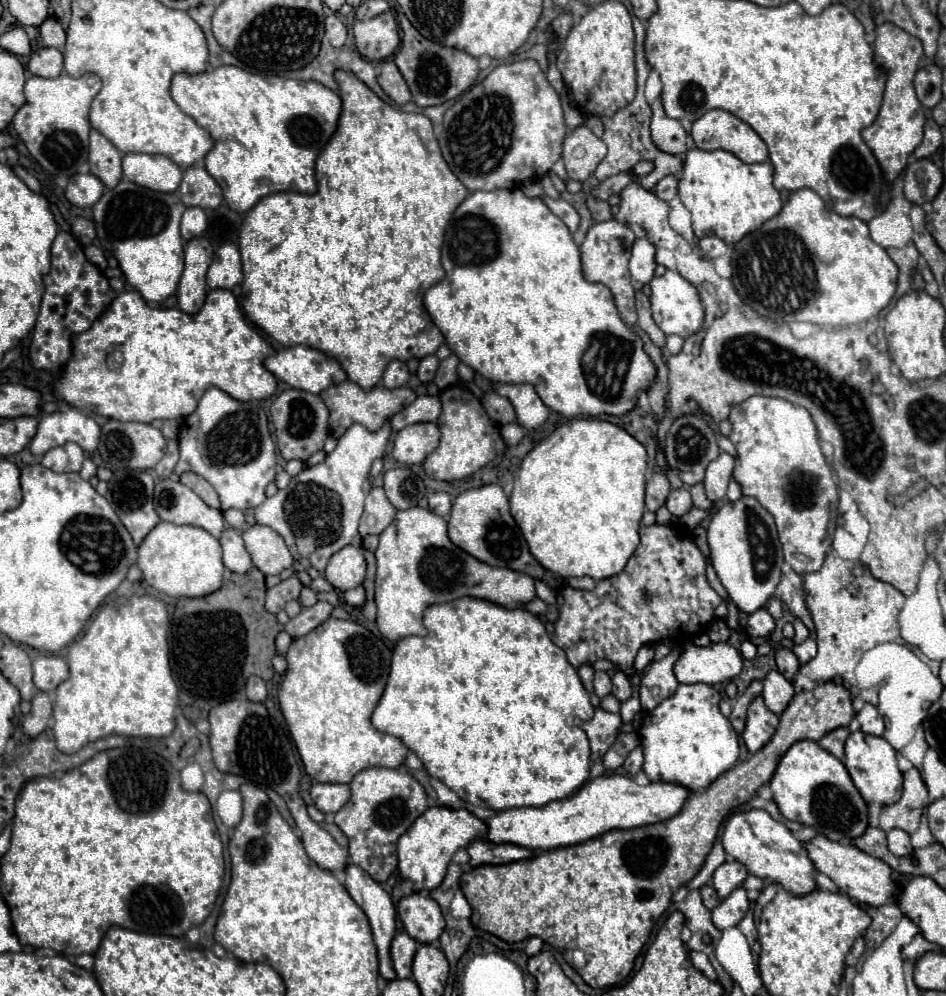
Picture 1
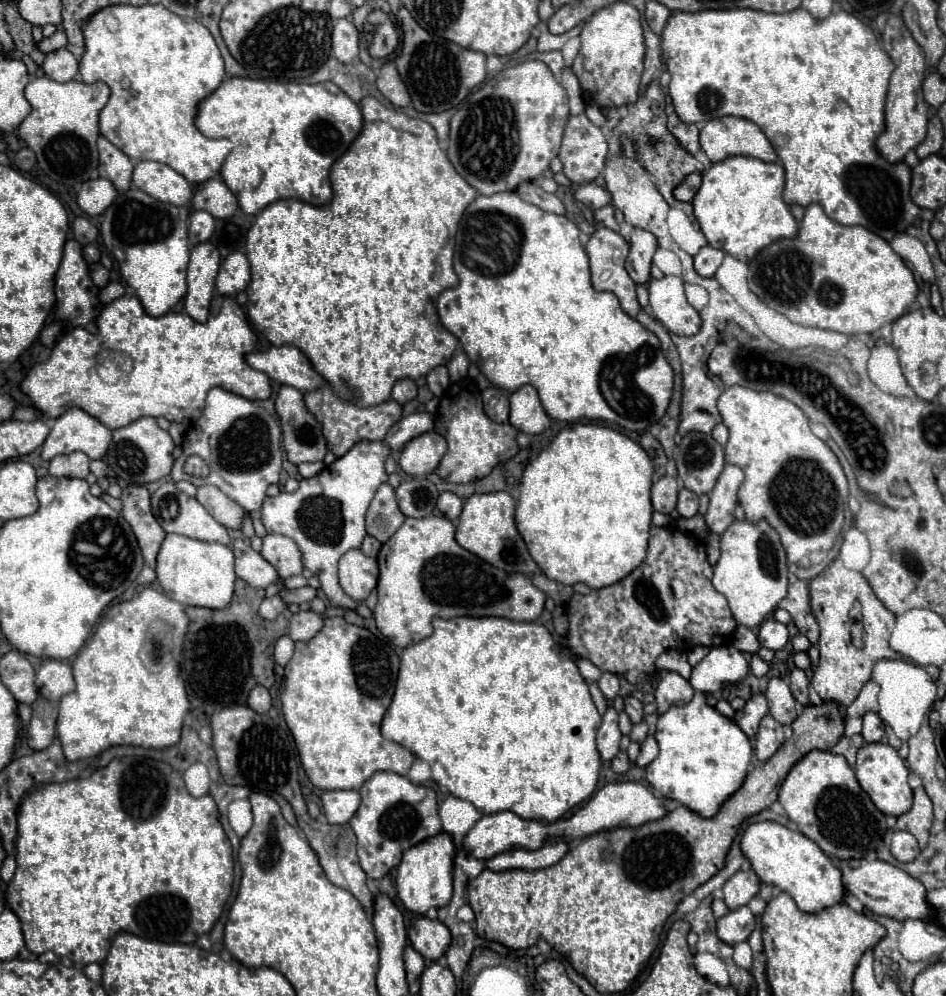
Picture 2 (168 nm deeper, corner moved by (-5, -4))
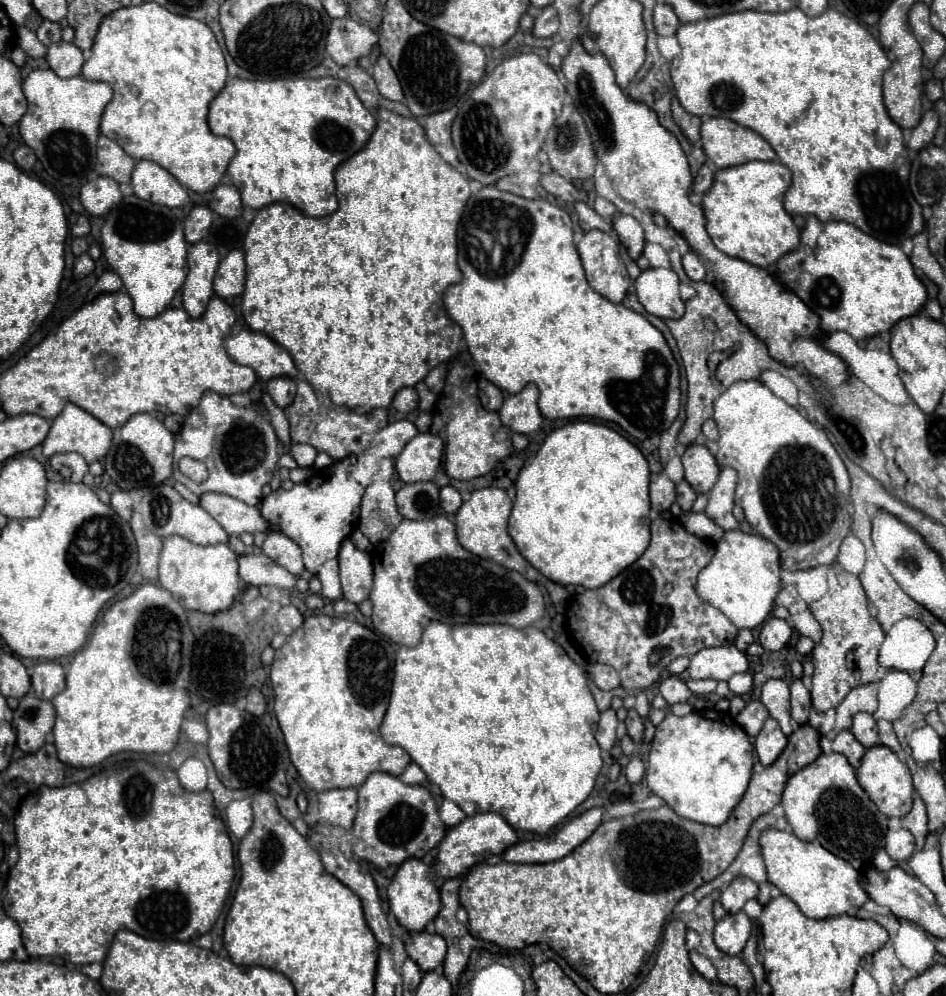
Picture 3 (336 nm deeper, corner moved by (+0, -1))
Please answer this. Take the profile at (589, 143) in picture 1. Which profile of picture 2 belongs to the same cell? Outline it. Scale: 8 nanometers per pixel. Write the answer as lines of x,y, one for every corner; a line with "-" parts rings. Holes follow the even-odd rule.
585,115
569,117
559,159
563,161
563,173
575,183
591,183
595,181
607,157
607,139
603,131
593,125

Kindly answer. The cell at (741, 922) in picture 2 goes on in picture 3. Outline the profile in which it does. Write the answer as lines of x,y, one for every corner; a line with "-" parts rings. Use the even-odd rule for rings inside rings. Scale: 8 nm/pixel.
744,912
726,914
714,928
714,942
724,954
738,956
750,938
750,918

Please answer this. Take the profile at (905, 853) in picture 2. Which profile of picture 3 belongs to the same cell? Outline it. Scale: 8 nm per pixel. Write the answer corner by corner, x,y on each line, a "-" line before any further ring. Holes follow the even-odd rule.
888,830
886,834
886,852
890,858
904,862
914,854
914,838
908,830

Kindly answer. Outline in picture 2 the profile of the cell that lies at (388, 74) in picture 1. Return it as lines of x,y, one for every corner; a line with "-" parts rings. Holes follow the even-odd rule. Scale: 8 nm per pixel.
387,61
383,67
381,67
381,73
377,77
377,87
379,91
395,105
395,107
407,107
411,105
409,101
409,93
405,89
405,83
401,81
399,73
397,73
397,67
393,65
393,61

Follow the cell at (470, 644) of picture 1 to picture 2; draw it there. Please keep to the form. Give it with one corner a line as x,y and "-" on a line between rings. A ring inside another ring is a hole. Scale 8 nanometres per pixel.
453,617
453,619
433,619
433,635
423,639
411,647
403,649
401,667
395,683
393,701
381,721
381,735
391,739
403,747
407,747
415,757
429,763
433,769
433,779
447,787
451,795
473,803
481,813
497,813
497,811
513,811
523,819
539,819
539,821
557,821
569,809
589,799
597,787
601,759
595,747
595,733
601,725
601,715
597,713
585,679
581,677
577,663
563,653
559,645
555,645
547,627
539,623
521,623
509,621
503,617

